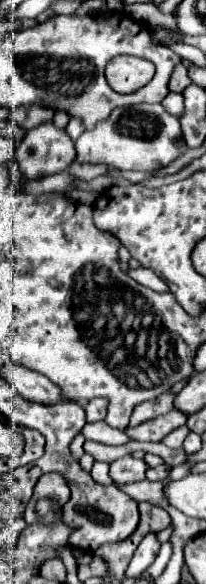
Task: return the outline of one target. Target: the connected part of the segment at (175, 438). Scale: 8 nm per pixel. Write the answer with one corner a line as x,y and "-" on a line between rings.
184,425
184,427
178,427
178,429
172,431
170,435
166,435
162,443
166,443
166,445
172,447
172,449
182,449
182,443
184,443
184,439
188,437
188,433
190,433
190,429
188,429
186,425

